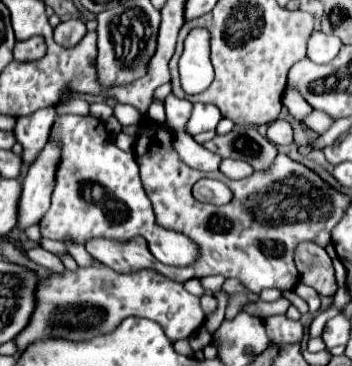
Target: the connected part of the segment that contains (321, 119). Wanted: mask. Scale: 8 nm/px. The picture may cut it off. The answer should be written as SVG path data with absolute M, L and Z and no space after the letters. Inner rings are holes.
M313 111L313 113L309 113L307 117L301 119L301 125L305 125L307 129L311 129L311 131L315 131L319 135L325 133L331 127L331 123L333 123L333 119L329 115L321 113L321 111Z

